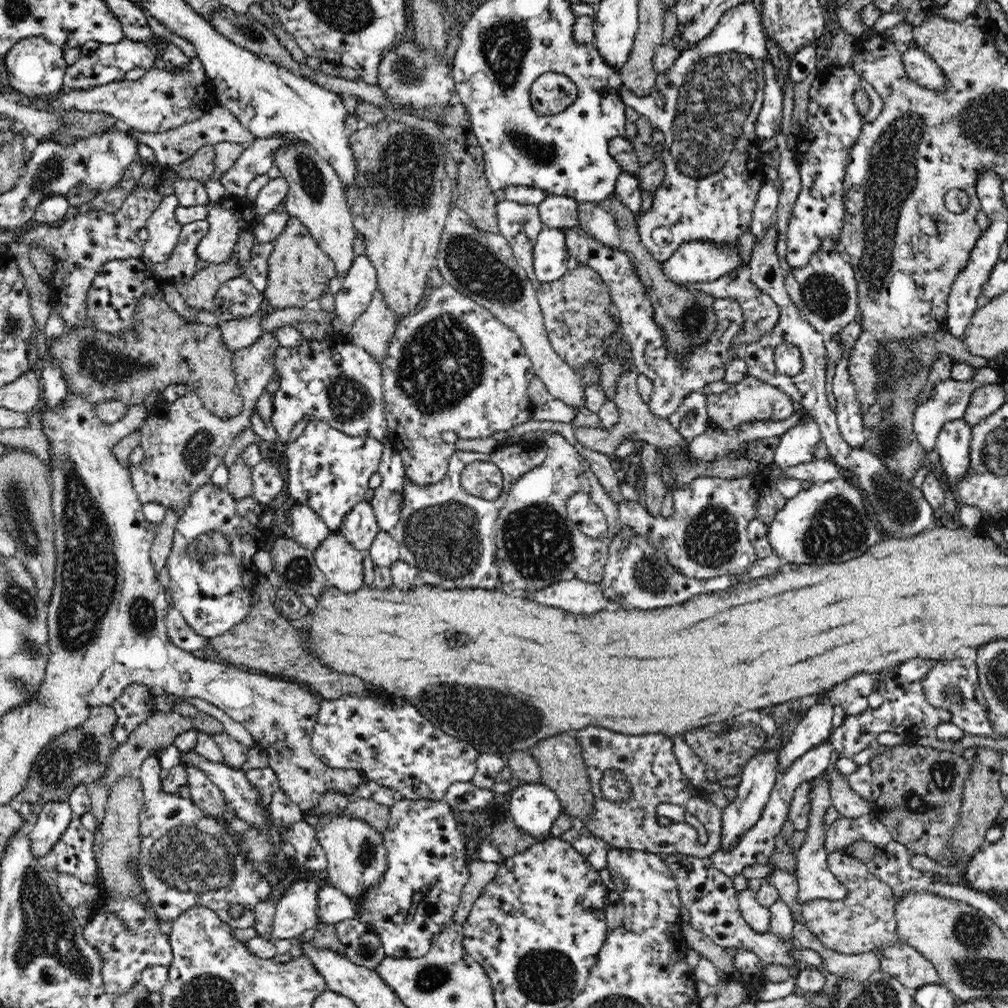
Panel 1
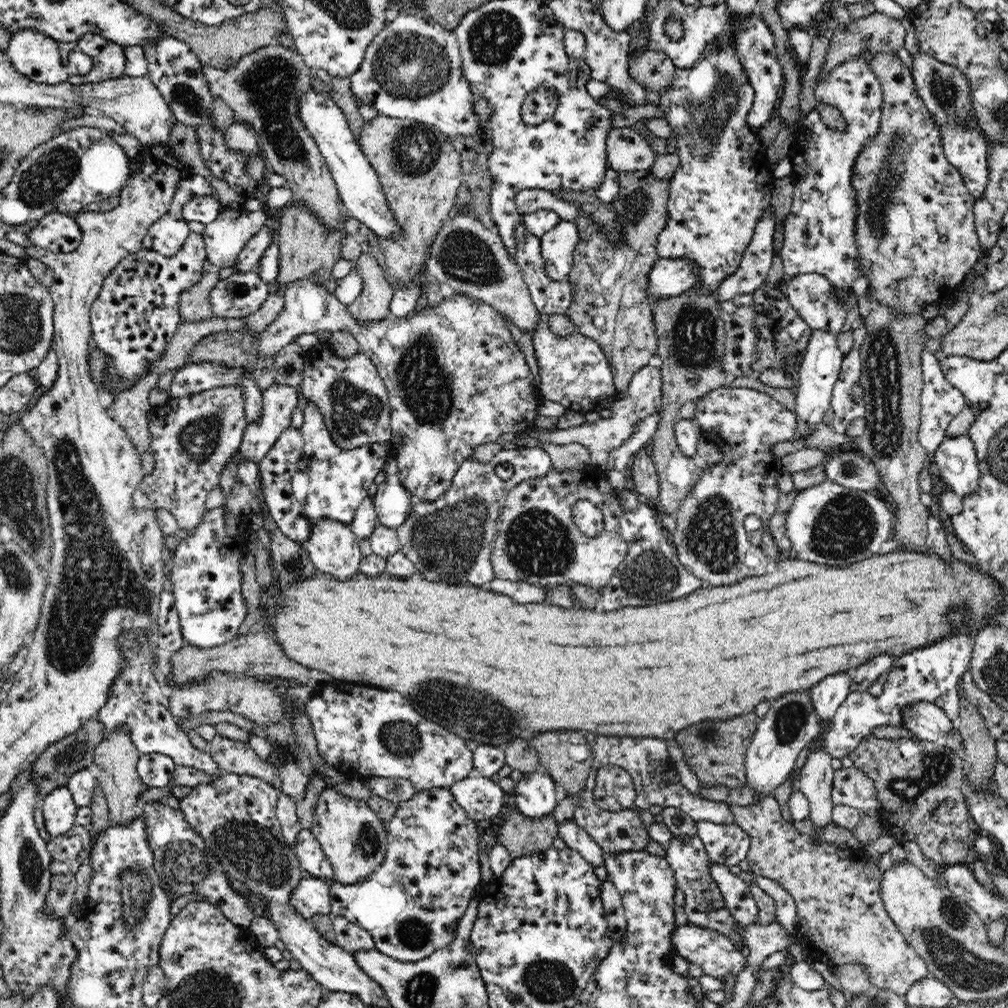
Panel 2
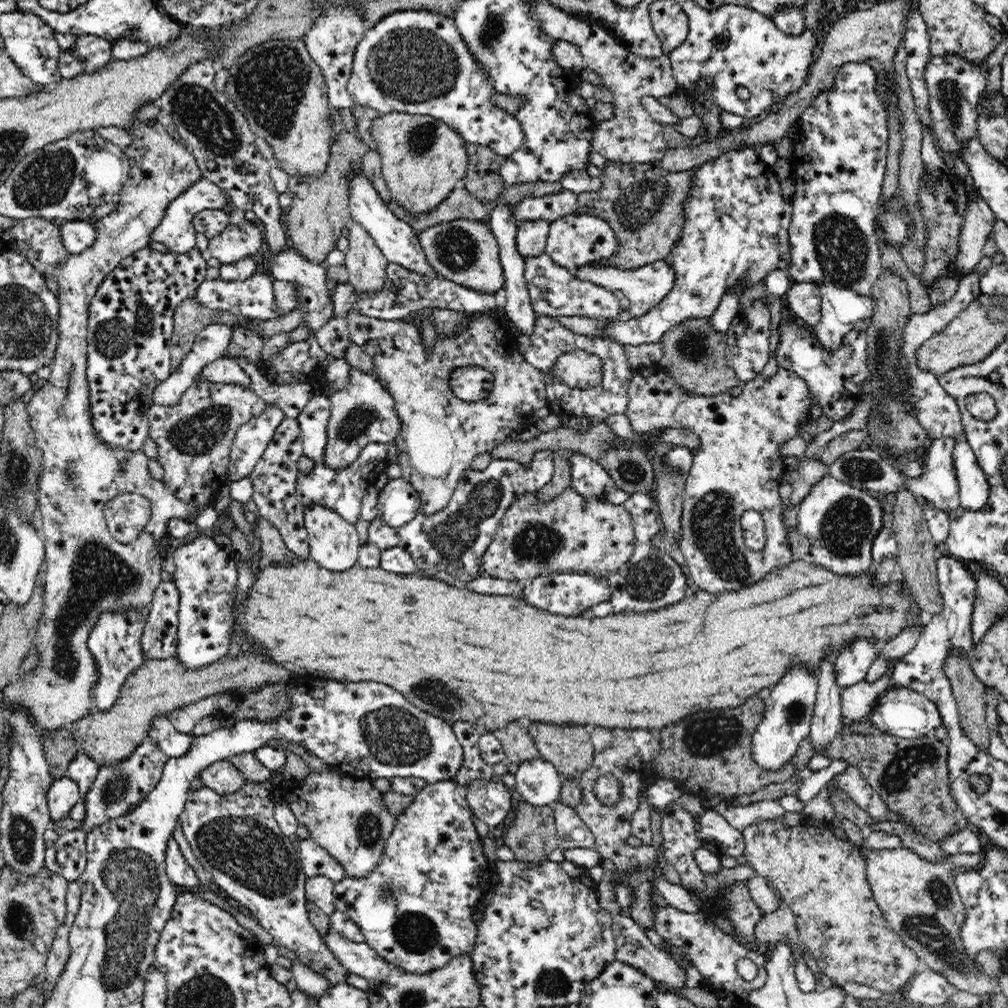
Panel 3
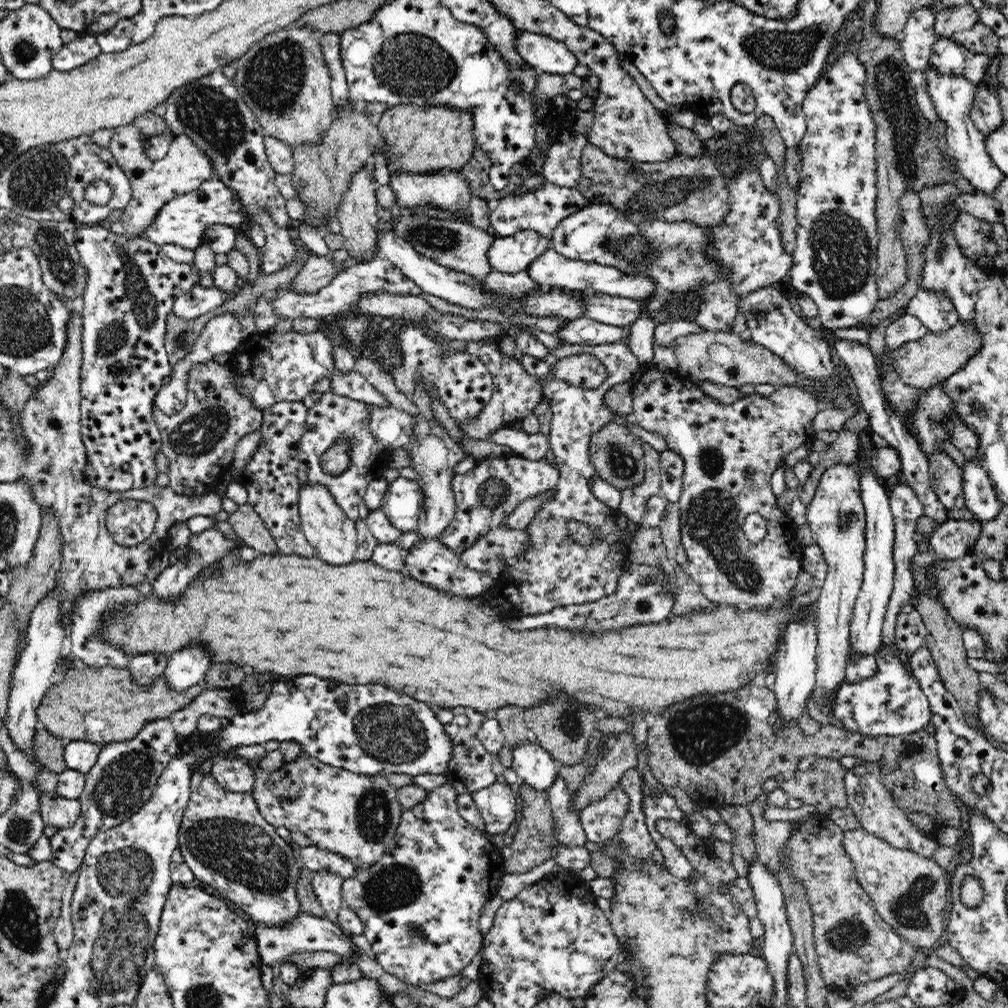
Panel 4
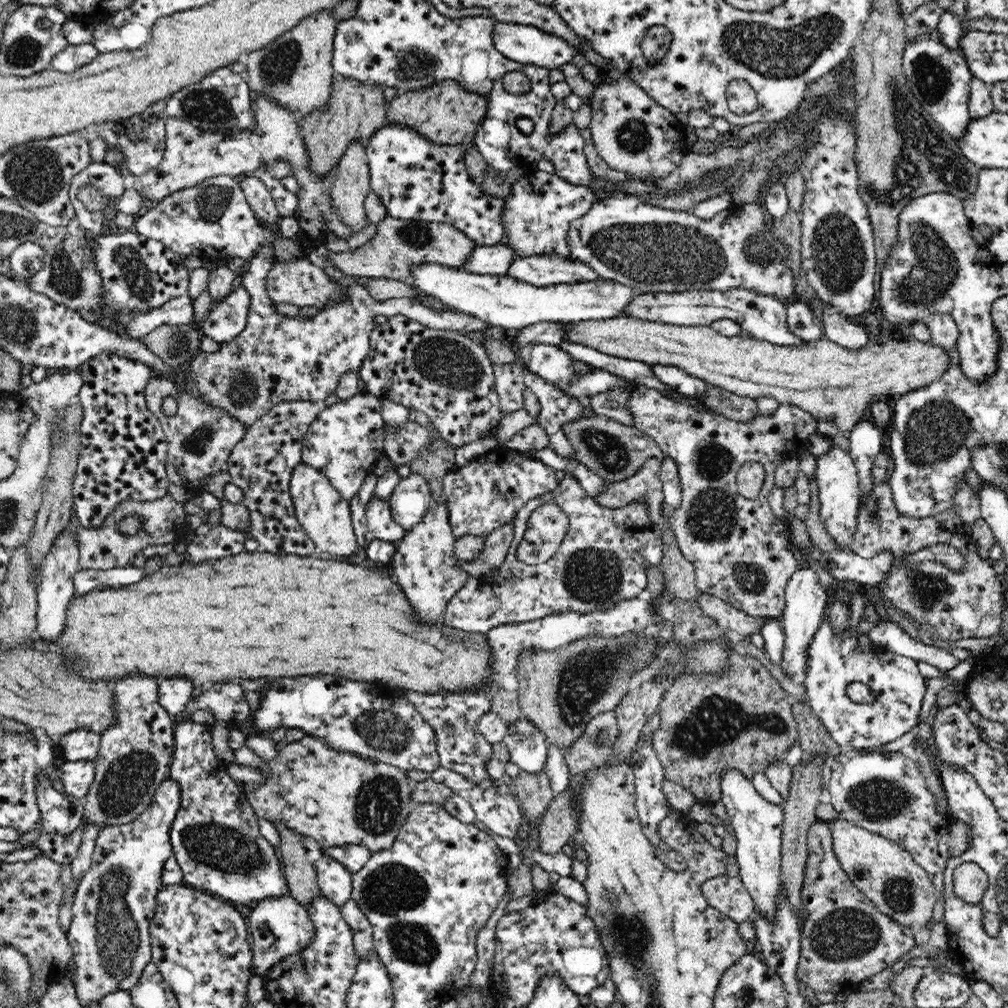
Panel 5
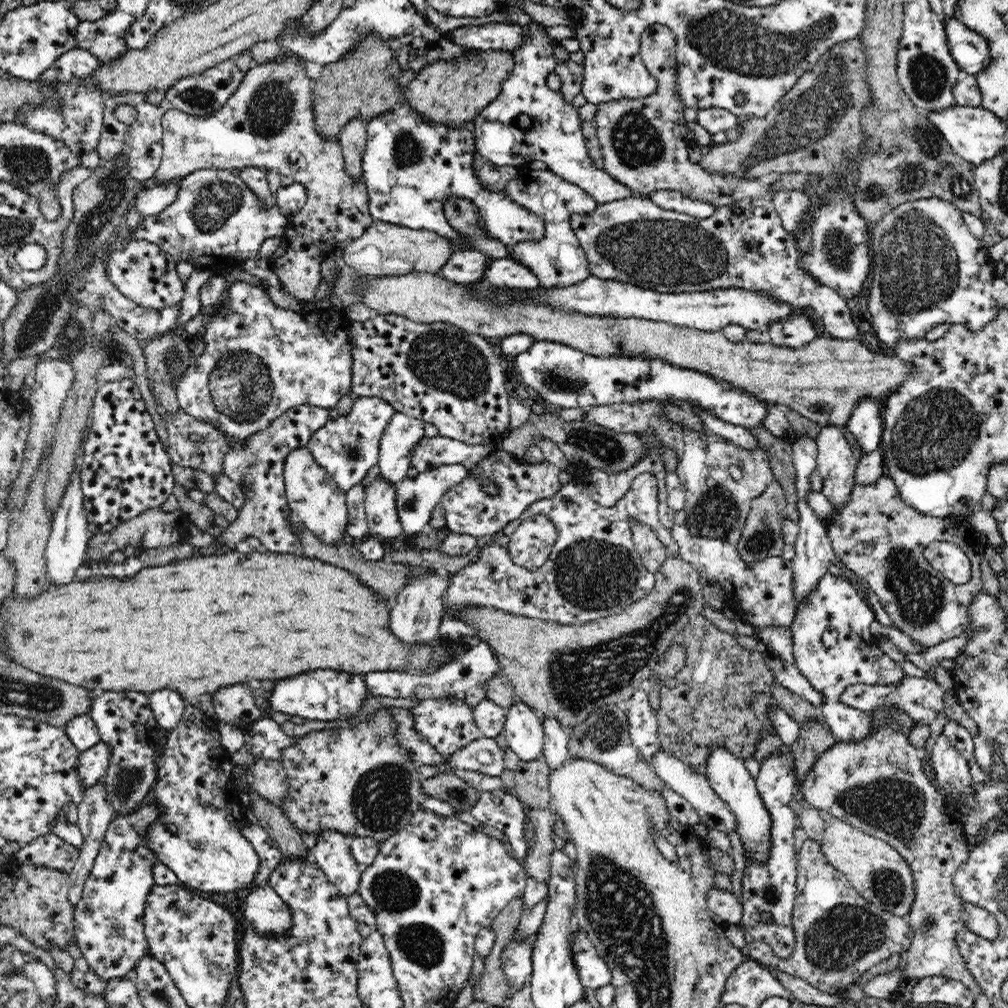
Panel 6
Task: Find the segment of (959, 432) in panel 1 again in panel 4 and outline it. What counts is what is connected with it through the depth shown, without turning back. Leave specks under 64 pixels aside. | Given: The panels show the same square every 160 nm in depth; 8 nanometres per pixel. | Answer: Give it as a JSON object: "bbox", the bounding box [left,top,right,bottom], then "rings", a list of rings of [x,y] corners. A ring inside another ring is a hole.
{"bbox":[963,458,1003,523],"rings":[[[968,458],[963,467],[964,506],[982,523],[994,520],[1003,504],[998,501],[987,470]]]}

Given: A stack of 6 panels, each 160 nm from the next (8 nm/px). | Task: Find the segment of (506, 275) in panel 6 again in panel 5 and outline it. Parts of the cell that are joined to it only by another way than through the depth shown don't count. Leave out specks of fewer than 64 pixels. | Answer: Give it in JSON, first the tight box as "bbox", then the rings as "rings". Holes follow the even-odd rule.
{"bbox":[507,255,601,287],"rings":[[[560,255],[520,257],[510,266],[507,276],[539,287],[601,280],[601,276],[585,263],[562,259]]]}

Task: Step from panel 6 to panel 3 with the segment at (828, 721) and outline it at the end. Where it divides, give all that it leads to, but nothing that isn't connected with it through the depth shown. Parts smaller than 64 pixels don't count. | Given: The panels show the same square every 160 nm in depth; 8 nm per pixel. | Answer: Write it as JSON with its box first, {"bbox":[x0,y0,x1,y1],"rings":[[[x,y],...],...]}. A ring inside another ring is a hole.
{"bbox":[869,686,942,738],"rings":[[[890,686],[876,702],[869,720],[874,728],[882,733],[899,738],[922,738],[934,733],[934,730],[942,726],[942,717],[937,707],[926,696],[918,692],[910,691],[904,686]]]}

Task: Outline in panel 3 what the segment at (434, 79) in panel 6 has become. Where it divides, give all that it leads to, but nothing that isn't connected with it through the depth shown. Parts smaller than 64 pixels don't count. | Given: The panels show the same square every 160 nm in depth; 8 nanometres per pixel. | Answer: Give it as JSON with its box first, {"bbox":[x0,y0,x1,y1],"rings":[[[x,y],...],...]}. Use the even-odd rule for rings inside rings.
{"bbox":[369,113,468,216],"rings":[[[410,113],[380,114],[369,129],[376,142],[375,157],[382,165],[382,175],[392,193],[392,201],[413,216],[432,212],[453,192],[456,180],[466,174],[468,153],[465,140],[446,123],[426,115]]]}

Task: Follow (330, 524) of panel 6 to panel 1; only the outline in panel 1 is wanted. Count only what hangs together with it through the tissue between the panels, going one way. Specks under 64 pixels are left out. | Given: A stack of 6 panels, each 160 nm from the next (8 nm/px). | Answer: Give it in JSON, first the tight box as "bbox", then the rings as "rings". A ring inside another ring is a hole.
{"bbox":[314,532,368,593],"rings":[[[332,532],[314,551],[316,564],[329,586],[356,593],[364,584],[362,570],[368,551],[355,549],[339,532]]]}

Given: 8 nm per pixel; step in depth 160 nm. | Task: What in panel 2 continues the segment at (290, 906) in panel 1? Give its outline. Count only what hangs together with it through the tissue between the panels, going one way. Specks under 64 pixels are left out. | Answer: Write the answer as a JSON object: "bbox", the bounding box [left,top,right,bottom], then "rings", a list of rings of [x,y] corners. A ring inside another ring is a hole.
{"bbox":[290,875,330,920],"rings":[[[304,875],[290,894],[290,905],[294,907],[294,913],[308,920],[313,914],[330,914],[330,888],[325,879]]]}

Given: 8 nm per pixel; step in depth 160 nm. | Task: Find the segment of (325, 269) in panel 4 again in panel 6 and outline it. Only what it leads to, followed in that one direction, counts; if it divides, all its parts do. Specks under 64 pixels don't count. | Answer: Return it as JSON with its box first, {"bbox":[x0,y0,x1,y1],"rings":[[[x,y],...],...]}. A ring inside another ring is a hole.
{"bbox":[337,221,455,277],"rings":[[[374,221],[361,238],[337,252],[342,263],[350,266],[360,276],[392,277],[415,273],[438,274],[442,266],[455,252],[451,240],[434,231],[414,230],[406,226],[395,226],[388,222]]]}

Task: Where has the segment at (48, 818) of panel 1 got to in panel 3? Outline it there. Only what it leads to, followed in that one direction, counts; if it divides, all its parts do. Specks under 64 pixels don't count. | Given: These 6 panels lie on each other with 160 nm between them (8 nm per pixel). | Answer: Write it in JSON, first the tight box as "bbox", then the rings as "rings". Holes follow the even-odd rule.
{"bbox":[47,775,80,824],"rings":[[[68,775],[56,779],[47,794],[52,824],[69,816],[71,809],[80,802],[80,789]]]}

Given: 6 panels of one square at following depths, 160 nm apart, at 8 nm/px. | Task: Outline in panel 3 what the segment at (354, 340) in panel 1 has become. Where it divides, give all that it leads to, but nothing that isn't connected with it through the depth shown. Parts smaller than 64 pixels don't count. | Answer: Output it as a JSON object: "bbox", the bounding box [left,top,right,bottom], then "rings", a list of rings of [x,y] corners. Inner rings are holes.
{"bbox":[345,219,387,293],"rings":[[[353,219],[349,223],[348,250],[345,266],[356,293],[377,293],[385,288],[387,259],[376,246],[370,234],[363,230]]]}

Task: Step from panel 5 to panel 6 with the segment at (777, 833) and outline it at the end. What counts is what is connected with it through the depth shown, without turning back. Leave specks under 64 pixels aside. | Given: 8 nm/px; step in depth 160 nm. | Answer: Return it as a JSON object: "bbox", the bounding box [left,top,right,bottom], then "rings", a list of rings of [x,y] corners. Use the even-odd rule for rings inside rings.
{"bbox":[706,749,772,863],"rings":[[[713,749],[706,764],[706,777],[710,786],[736,816],[736,832],[740,836],[744,848],[744,857],[754,863],[763,863],[769,853],[772,817],[766,811],[766,804],[758,794],[754,776],[746,768],[744,761],[736,758],[734,754],[730,753],[730,750]]]}

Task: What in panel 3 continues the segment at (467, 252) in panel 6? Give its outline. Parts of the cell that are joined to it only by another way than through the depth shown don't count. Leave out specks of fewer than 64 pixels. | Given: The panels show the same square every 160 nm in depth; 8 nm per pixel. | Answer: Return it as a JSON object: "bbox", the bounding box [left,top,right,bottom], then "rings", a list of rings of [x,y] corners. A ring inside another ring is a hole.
{"bbox":[517,219,550,259],"rings":[[[545,219],[518,224],[517,249],[524,259],[545,253],[550,224]]]}

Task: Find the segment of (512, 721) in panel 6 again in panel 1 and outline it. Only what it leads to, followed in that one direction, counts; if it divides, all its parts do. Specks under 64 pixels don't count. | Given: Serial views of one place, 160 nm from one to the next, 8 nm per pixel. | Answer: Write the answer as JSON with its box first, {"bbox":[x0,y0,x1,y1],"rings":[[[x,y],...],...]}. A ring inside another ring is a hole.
{"bbox":[510,781,564,838],"rings":[[[541,781],[520,784],[510,795],[510,818],[531,837],[547,838],[554,822],[564,814],[556,793]]]}

